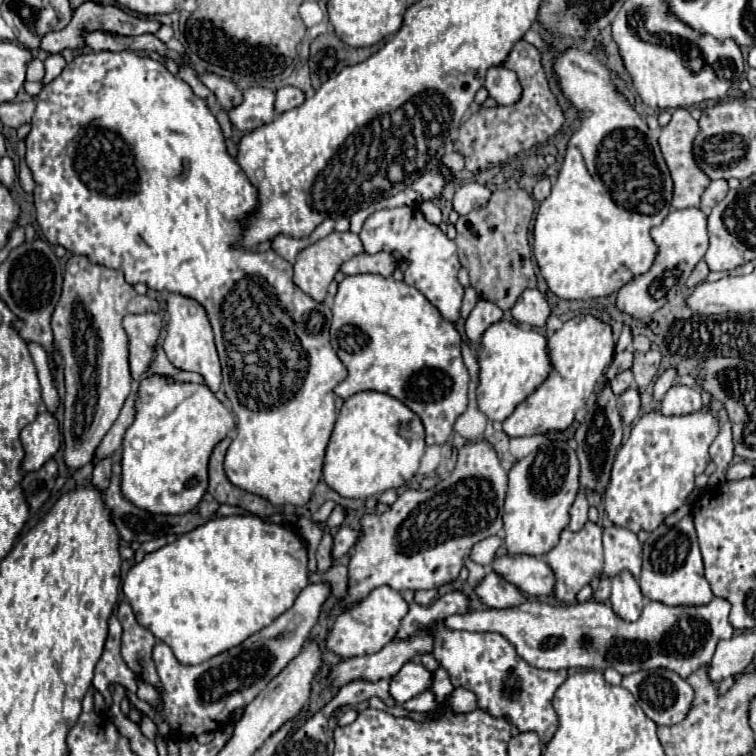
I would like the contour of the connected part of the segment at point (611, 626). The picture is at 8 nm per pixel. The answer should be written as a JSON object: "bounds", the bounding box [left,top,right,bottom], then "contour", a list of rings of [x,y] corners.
{"bounds":[445,597,735,677],"contour":[[[713,597],[707,605],[663,605],[647,601],[637,621],[625,621],[611,607],[599,601],[551,605],[541,601],[525,601],[511,609],[485,609],[445,619],[449,629],[493,631],[503,635],[517,653],[539,669],[607,669],[613,667],[621,675],[641,669],[669,669],[689,677],[695,669],[707,667],[721,639],[731,639],[735,629],[729,623],[731,603]]]}

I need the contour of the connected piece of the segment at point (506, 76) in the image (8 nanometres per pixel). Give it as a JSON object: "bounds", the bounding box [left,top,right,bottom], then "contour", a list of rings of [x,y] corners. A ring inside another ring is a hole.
{"bounds":[485,65,521,105],"contour":[[[495,65],[487,71],[485,87],[499,105],[511,105],[511,103],[519,101],[519,97],[521,97],[519,79],[517,79],[515,71],[507,69],[505,65]]]}

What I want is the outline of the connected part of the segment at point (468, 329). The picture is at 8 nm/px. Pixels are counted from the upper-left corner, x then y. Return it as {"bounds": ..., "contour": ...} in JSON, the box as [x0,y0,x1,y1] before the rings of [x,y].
{"bounds":[465,299,503,343],"contour":[[[479,299],[475,309],[469,313],[467,321],[465,321],[465,333],[467,333],[467,339],[473,341],[473,343],[479,343],[479,337],[483,335],[483,331],[501,321],[503,317],[503,311],[495,305],[495,303],[489,303],[485,299]]]}

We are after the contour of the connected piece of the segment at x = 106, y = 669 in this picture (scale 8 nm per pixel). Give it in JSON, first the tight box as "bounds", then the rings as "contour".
{"bounds":[93,615,137,693],"contour":[[[111,615],[109,617],[109,635],[107,635],[107,641],[105,641],[105,649],[103,649],[101,659],[95,665],[95,677],[93,677],[95,689],[99,689],[99,675],[105,675],[105,679],[109,683],[119,683],[131,693],[137,691],[137,677],[125,665],[125,661],[121,659],[121,653],[119,653],[121,631],[123,629],[119,625],[119,619],[115,615]]]}

